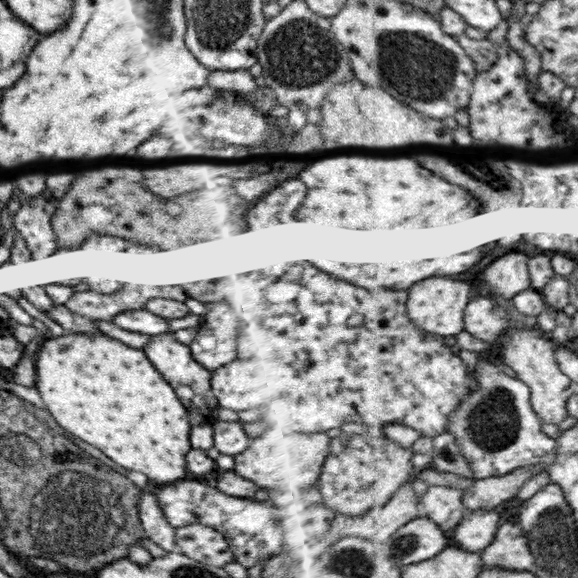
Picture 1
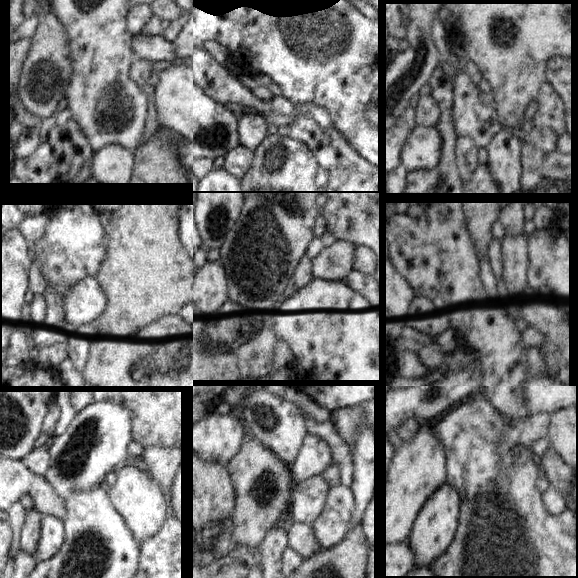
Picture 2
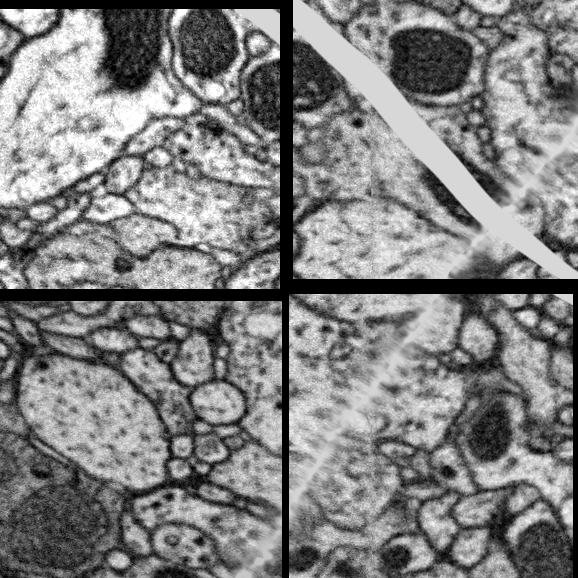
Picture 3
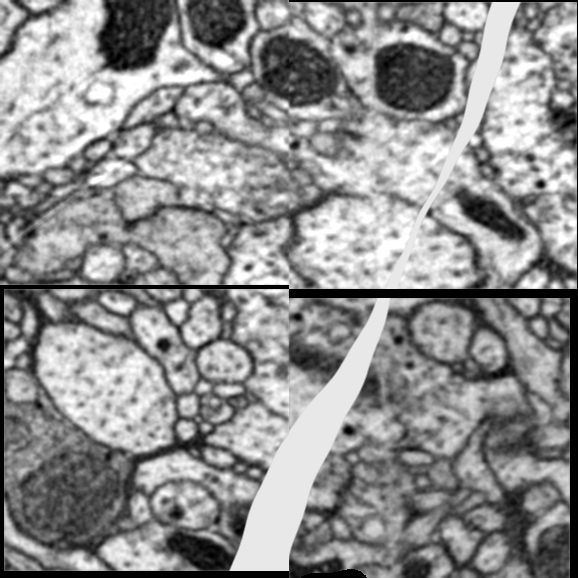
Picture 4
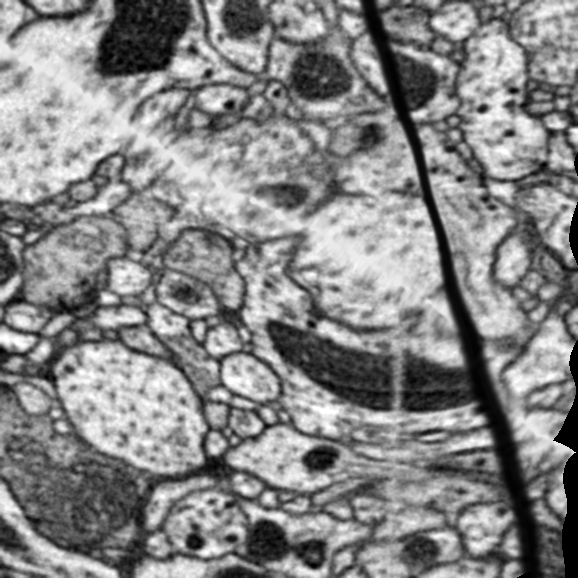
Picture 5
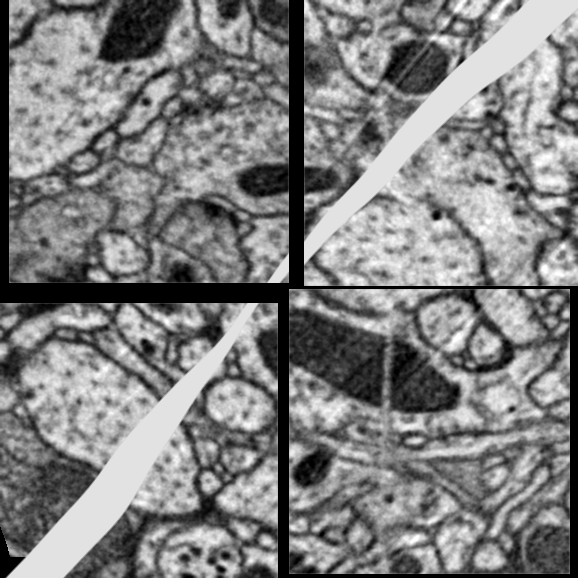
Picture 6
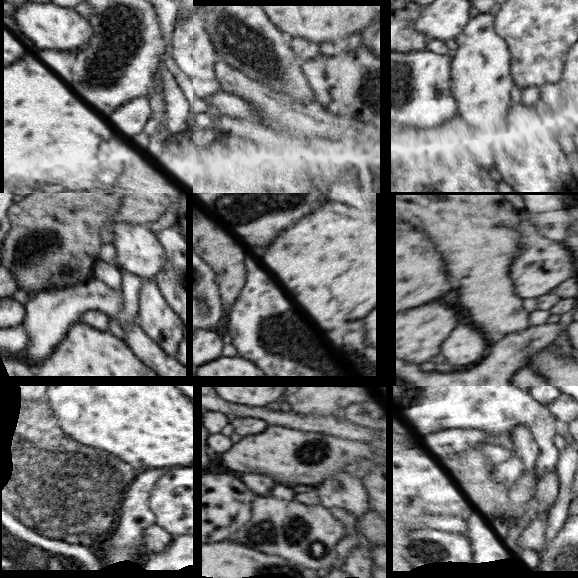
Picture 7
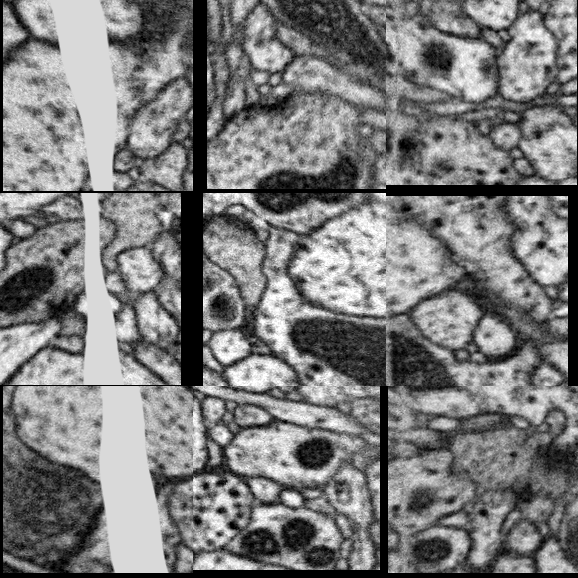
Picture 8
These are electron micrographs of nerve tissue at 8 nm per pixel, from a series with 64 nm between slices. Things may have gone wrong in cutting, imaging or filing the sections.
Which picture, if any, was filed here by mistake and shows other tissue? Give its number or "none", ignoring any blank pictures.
2

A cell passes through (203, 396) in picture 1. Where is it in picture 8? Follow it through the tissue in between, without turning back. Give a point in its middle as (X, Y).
(157, 327)

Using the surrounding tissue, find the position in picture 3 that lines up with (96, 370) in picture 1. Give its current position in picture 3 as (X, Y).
(75, 386)

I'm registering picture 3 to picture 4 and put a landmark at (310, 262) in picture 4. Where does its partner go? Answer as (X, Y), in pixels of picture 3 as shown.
(310, 270)

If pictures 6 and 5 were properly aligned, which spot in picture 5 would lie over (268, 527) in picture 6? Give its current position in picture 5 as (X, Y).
(274, 489)

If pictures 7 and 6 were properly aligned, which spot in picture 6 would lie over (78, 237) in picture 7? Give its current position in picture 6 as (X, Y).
(69, 251)

